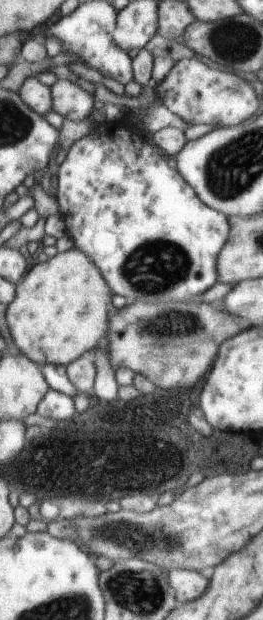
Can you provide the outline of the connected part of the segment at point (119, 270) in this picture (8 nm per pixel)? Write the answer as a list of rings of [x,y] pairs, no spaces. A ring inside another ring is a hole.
[[[122,120],[112,122],[101,122],[94,127],[91,133],[84,135],[81,139],[68,149],[65,160],[58,166],[58,188],[56,198],[58,203],[58,215],[65,221],[65,232],[70,235],[74,245],[83,250],[88,258],[99,268],[102,276],[106,279],[113,294],[125,297],[129,304],[143,300],[145,302],[185,302],[194,301],[218,283],[216,263],[221,248],[227,243],[230,225],[228,217],[223,212],[207,207],[193,191],[193,188],[183,179],[178,169],[172,169],[167,162],[168,157],[153,147],[148,138],[133,125],[127,125]]]

